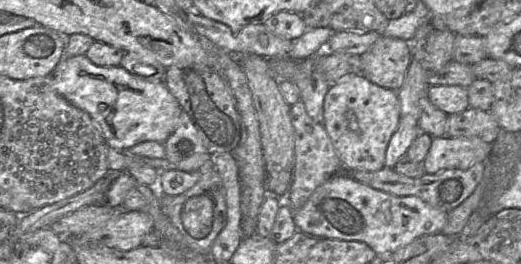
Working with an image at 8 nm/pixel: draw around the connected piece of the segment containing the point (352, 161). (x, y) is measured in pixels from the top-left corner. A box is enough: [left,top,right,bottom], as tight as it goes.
[324,74,401,172]

